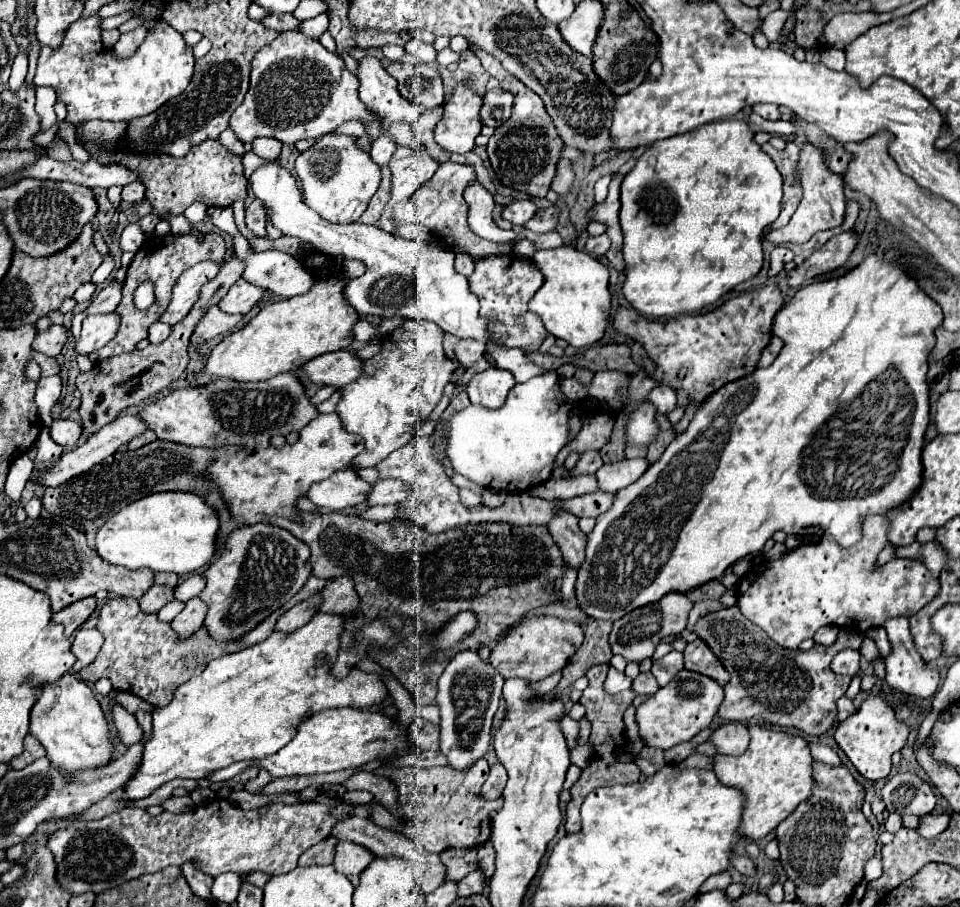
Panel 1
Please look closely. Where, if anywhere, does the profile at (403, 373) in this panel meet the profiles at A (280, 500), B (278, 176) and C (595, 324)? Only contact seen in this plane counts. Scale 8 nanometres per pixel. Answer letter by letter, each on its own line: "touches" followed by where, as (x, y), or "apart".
A: touches (351, 432)
B: touches (427, 320)
C: apart

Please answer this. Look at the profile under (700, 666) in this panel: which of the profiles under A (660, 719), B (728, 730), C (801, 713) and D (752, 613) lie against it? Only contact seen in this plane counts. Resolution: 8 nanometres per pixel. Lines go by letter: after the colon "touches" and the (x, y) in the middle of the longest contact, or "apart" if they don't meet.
A: touches (704, 675)
B: apart
C: touches (717, 658)
D: apart

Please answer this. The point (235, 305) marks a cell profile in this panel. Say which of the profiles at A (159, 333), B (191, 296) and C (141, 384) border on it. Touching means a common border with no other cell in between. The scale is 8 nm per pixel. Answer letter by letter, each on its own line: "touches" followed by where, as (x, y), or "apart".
A: apart
B: apart
C: touches (229, 289)

